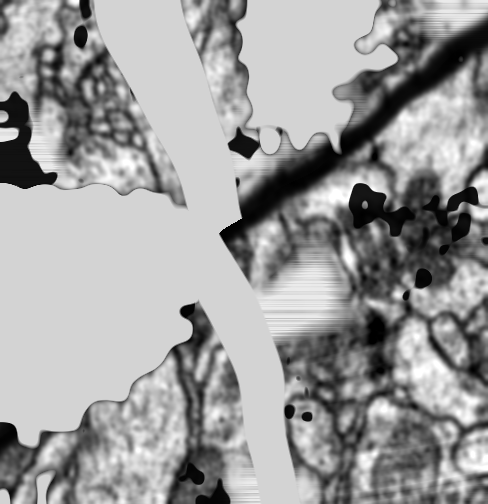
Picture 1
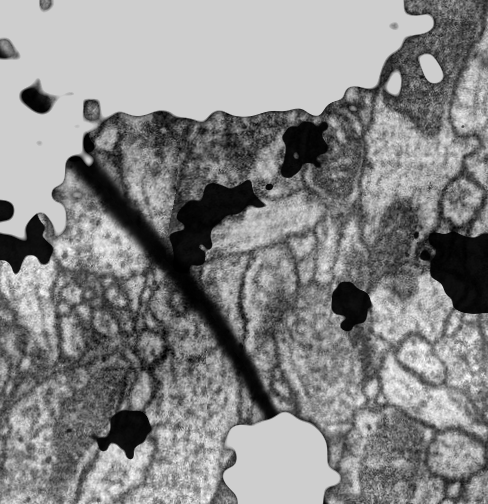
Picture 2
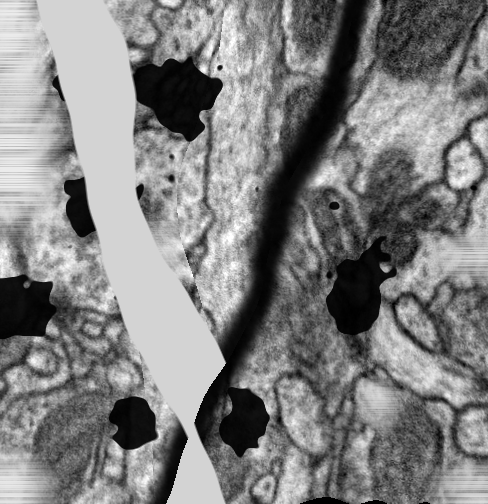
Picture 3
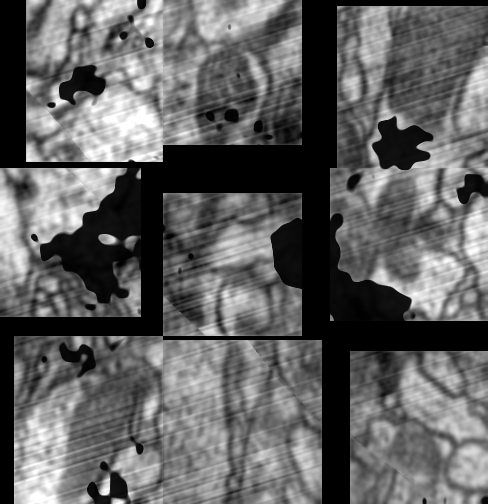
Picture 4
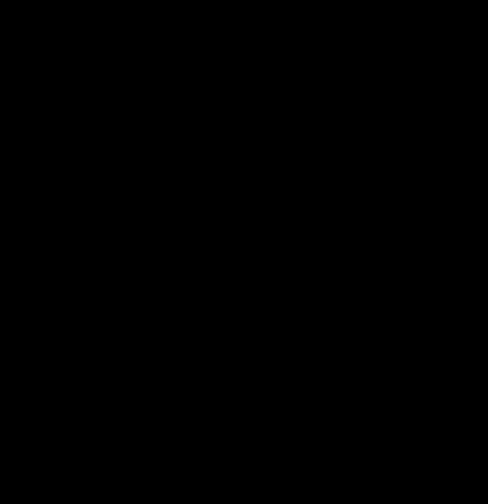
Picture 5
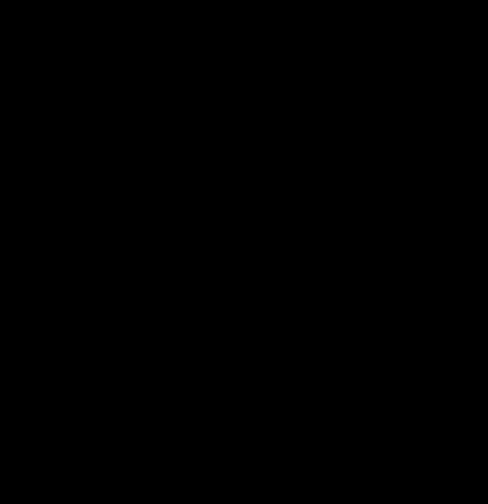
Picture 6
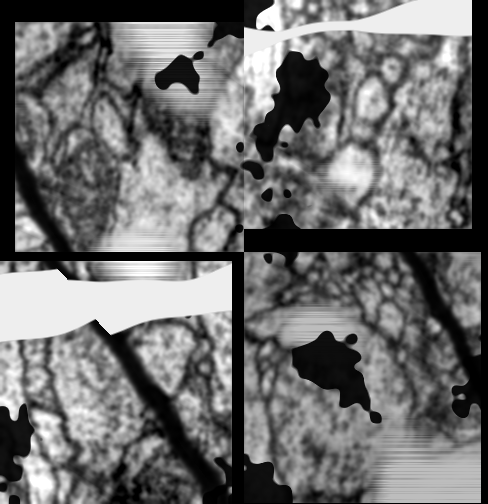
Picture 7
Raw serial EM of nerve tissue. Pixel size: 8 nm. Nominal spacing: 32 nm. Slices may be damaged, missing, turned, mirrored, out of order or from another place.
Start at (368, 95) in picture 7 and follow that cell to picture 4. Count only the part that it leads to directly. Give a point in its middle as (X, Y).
(152, 404)

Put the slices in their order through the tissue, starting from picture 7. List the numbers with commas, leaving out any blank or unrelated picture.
7, 2, 4, 3, 1

